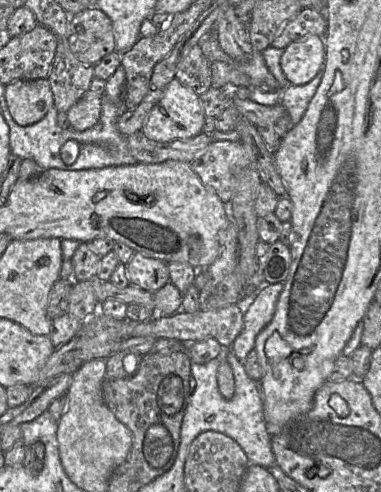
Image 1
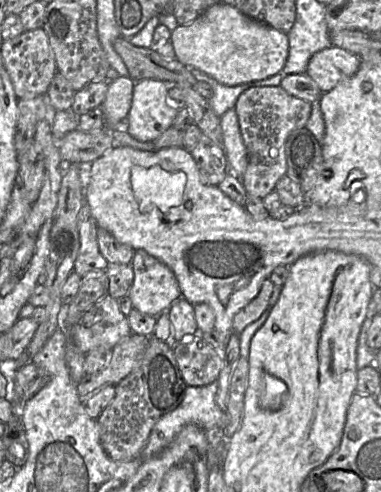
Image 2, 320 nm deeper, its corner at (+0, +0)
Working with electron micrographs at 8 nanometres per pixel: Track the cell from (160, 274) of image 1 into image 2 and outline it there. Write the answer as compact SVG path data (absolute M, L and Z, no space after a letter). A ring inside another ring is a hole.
M136 250L131 266L134 280L127 295L133 308L157 317L167 312L182 297L173 271L146 251Z

